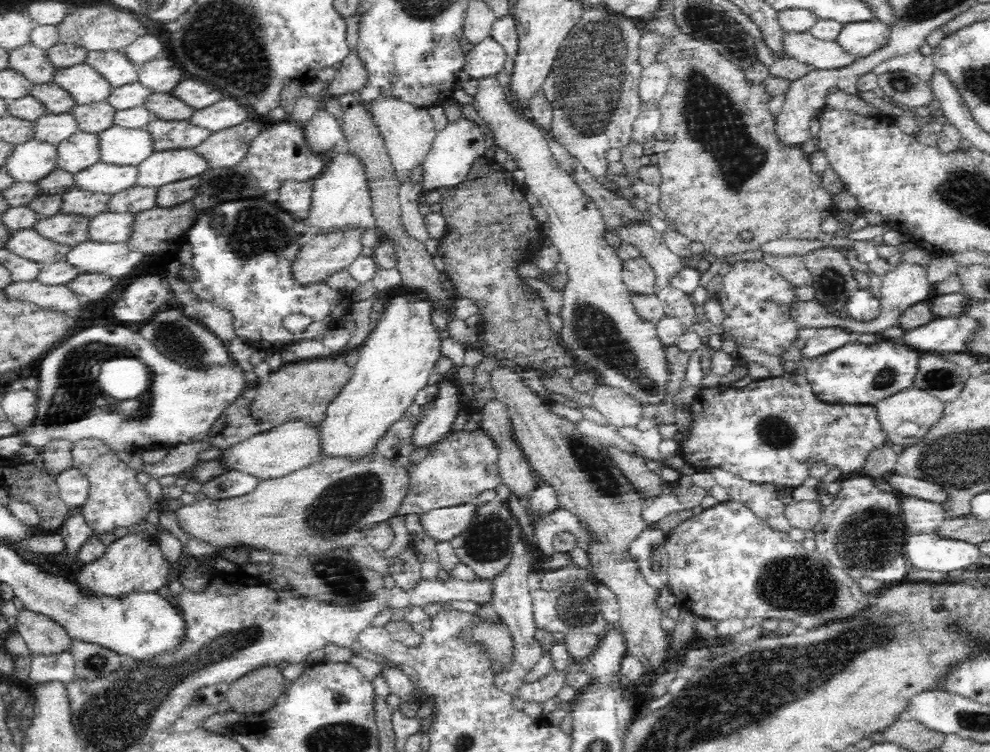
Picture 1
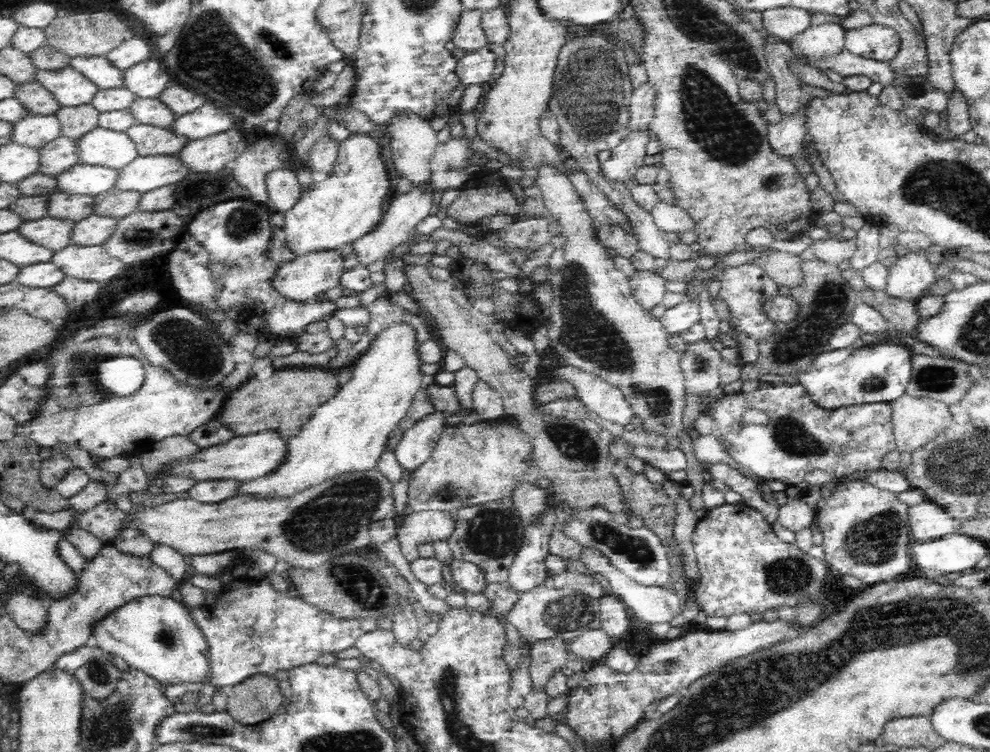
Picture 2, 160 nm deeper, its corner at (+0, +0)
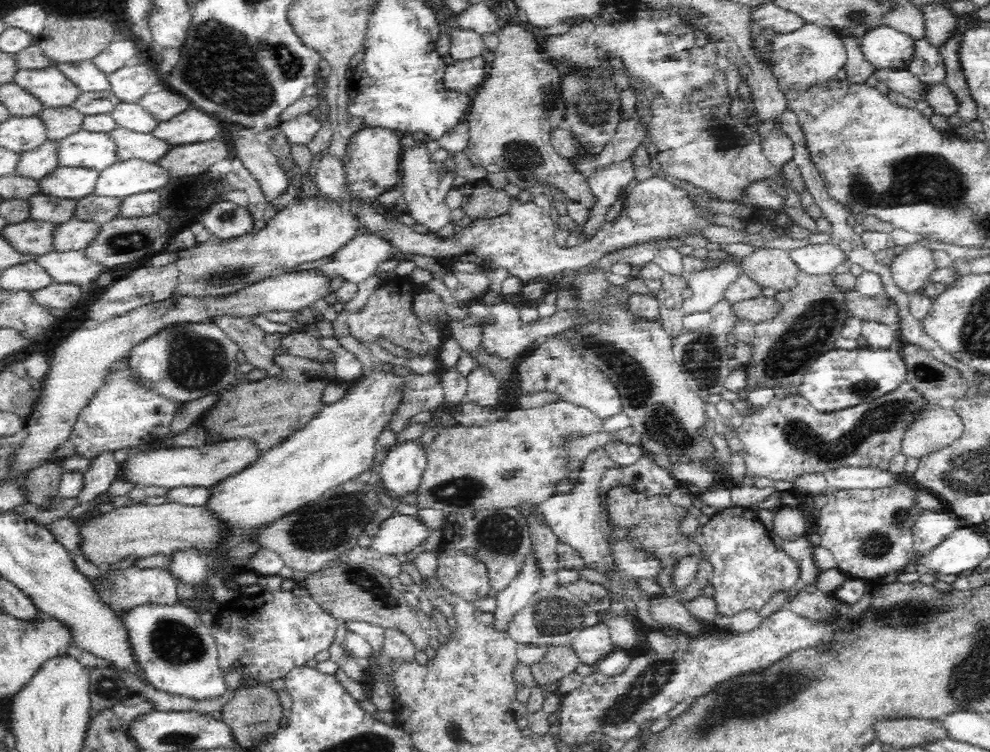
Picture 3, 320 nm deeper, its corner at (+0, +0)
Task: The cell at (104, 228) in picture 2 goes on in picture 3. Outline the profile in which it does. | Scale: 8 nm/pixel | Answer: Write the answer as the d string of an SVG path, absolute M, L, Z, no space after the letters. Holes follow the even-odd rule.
M75 216L68 222L58 224L54 232L54 250L60 252L84 250L92 244L100 230L101 224L80 220Z

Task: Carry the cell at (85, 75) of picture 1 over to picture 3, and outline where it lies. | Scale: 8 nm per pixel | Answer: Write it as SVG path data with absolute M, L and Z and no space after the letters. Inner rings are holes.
M57 66L43 70L20 69L15 82L38 97L44 108L72 106L82 94L82 89L69 80Z

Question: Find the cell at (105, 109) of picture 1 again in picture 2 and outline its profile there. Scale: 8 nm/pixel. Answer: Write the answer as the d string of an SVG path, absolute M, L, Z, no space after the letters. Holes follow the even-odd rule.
M92 103L82 106L63 106L55 114L62 123L62 135L72 139L80 139L84 134L98 128L100 111Z

